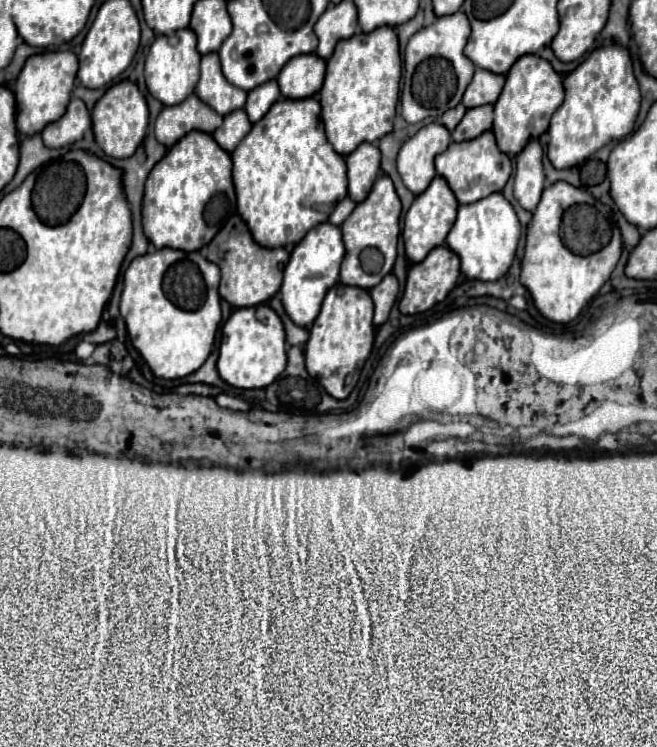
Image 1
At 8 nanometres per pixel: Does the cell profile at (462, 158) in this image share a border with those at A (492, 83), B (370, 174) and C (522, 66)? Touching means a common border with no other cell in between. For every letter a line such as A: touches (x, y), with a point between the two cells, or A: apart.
A: apart
B: apart
C: touches (499, 148)

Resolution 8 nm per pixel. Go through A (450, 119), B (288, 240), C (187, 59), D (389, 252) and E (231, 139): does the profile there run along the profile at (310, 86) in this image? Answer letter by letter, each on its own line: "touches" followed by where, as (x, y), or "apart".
A: apart
B: touches (299, 97)
C: apart
D: apart
E: apart

